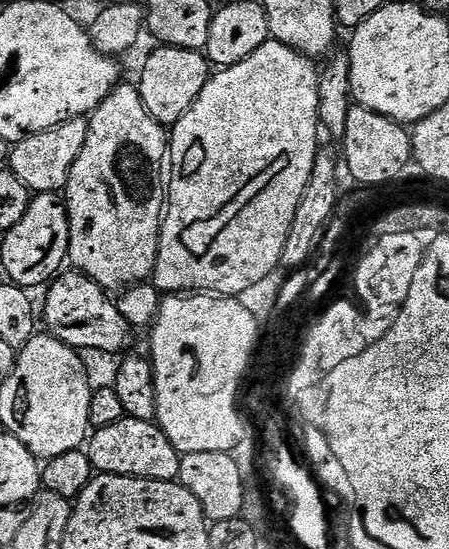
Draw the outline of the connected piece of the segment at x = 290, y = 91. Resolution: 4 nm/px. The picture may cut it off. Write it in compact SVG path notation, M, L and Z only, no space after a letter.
M269 40L253 52L253 56L245 56L232 66L224 66L208 77L207 83L197 96L197 100L181 116L181 120L169 130L169 177L165 182L165 213L163 224L159 228L159 251L155 261L153 284L164 295L186 295L188 292L210 292L216 296L243 296L246 290L263 282L275 269L280 269L283 261L283 249L289 236L289 228L293 224L293 216L297 216L297 204L301 204L301 196L305 192L305 184L309 184L309 176L313 172L315 157L321 152L319 146L319 75L314 61L307 59L293 48L280 42Z

